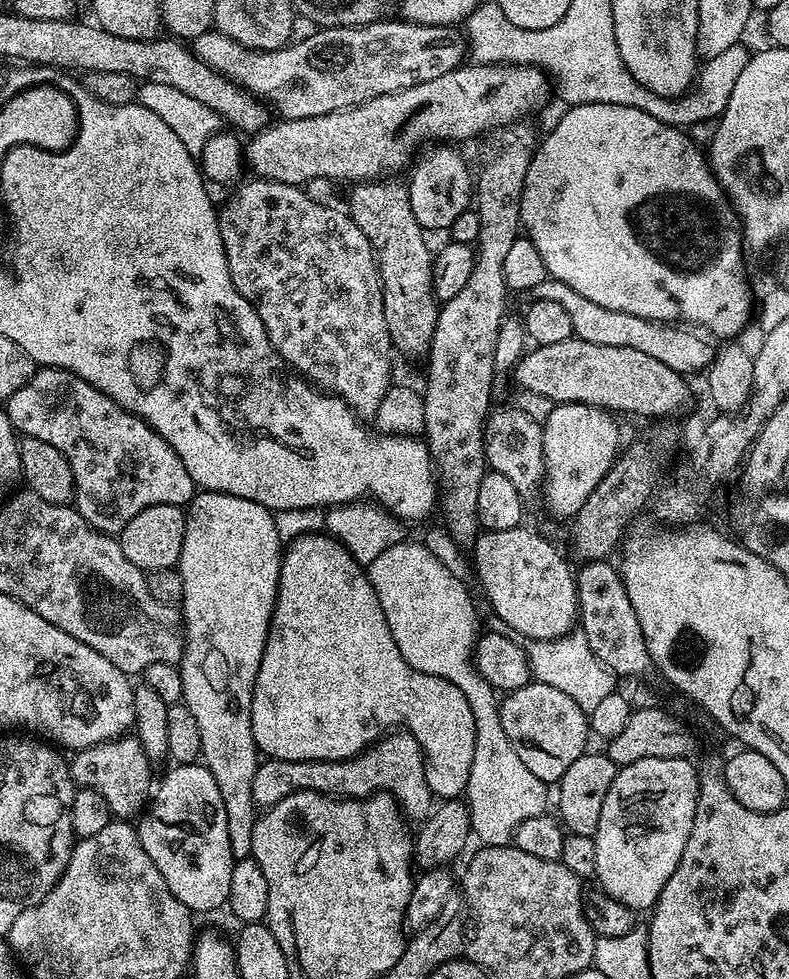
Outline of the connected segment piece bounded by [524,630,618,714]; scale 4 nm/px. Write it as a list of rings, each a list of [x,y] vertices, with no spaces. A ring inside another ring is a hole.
[[[573,630],[553,640],[529,640],[524,644],[524,652],[532,667],[532,675],[539,683],[554,686],[554,690],[562,690],[562,694],[570,694],[574,702],[585,714],[594,710],[606,694],[617,691],[617,677],[590,650],[590,642],[586,642],[583,631]]]

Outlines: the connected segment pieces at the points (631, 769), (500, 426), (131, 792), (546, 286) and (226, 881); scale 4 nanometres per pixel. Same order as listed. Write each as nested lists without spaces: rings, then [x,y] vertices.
[[[642,758],[642,762],[625,764],[617,771],[610,794],[602,805],[602,815],[598,818],[596,842],[596,875],[599,891],[618,898],[634,910],[651,910],[662,894],[662,886],[670,882],[670,874],[678,870],[682,850],[686,850],[686,838],[694,826],[696,800],[700,797],[700,777],[692,760],[678,758]]]
[[[500,408],[491,413],[484,422],[484,459],[493,472],[510,478],[514,490],[526,502],[541,491],[544,482],[544,455],[542,434],[544,429],[539,419],[535,420],[520,408]]]
[[[125,734],[118,740],[107,740],[89,748],[79,749],[73,756],[76,756],[70,760],[73,780],[81,788],[98,790],[98,794],[106,798],[113,817],[128,822],[145,811],[154,792],[154,764],[146,758],[146,750],[142,750],[142,742],[135,734]]]
[[[551,278],[543,280],[538,286],[534,286],[530,296],[532,300],[559,302],[566,314],[570,314],[573,337],[582,342],[594,342],[597,346],[630,346],[630,350],[642,350],[642,354],[658,358],[658,362],[663,362],[670,366],[670,370],[681,374],[703,373],[712,362],[713,345],[708,345],[699,336],[699,331],[689,330],[672,322],[638,318],[638,314],[622,314],[622,310],[606,310],[606,306],[598,306],[598,302],[590,302],[590,298],[582,298],[578,290],[570,290],[570,286],[566,286],[564,282]]]
[[[203,763],[176,764],[161,780],[159,777],[154,799],[139,817],[138,831],[142,850],[150,854],[150,862],[158,866],[158,874],[166,878],[166,886],[170,886],[174,898],[187,906],[189,912],[212,912],[227,905],[234,857],[230,850],[230,834],[226,834],[226,806],[222,806],[222,794],[218,794],[214,774],[210,774]]]

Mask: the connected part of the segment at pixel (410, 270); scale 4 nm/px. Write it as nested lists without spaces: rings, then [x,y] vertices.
[[[381,178],[357,183],[353,188],[356,189],[348,196],[346,211],[376,251],[382,306],[392,347],[397,353],[427,357],[440,313],[438,301],[432,293],[434,252],[424,241],[425,229],[421,228],[418,218],[414,218],[408,185],[400,178]]]

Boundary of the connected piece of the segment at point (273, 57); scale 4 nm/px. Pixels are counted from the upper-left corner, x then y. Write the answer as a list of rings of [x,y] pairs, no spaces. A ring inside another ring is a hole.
[[[381,18],[357,28],[321,28],[273,52],[256,52],[234,42],[226,34],[209,30],[191,41],[190,50],[207,68],[213,68],[270,106],[277,117],[286,120],[314,118],[318,114],[334,114],[338,110],[353,108],[382,94],[418,86],[418,82],[430,82],[430,78],[442,78],[442,74],[450,74],[450,70],[465,63],[468,41],[459,27],[413,24],[411,20],[395,19]]]

